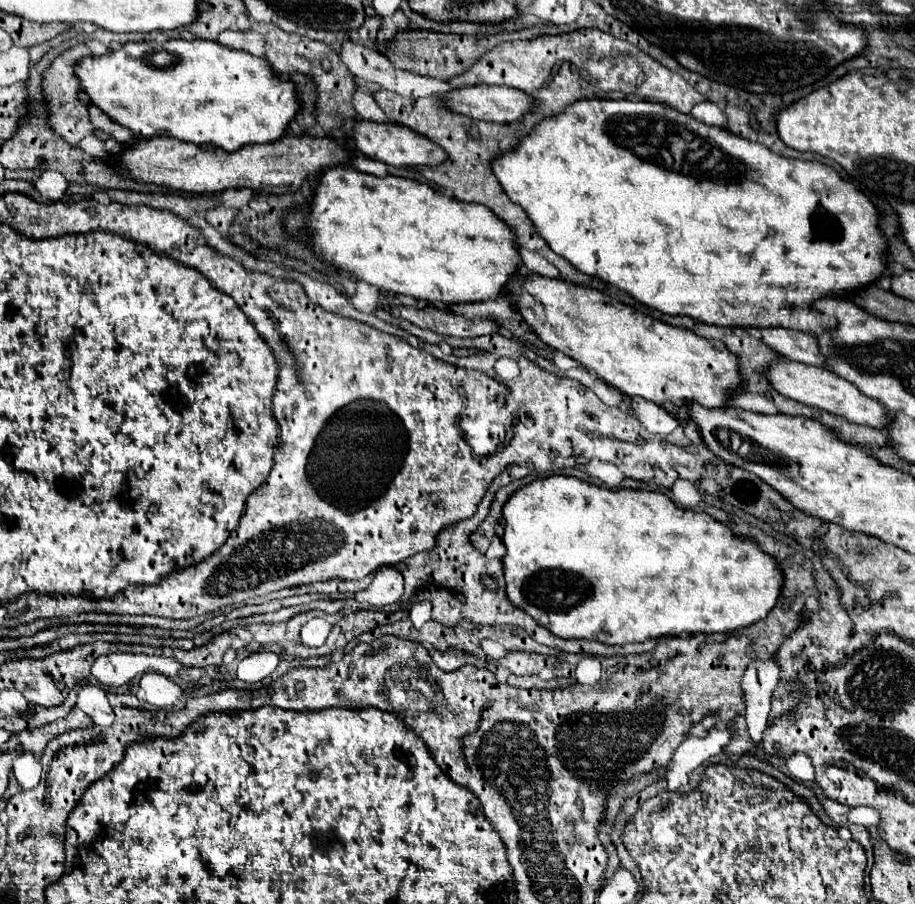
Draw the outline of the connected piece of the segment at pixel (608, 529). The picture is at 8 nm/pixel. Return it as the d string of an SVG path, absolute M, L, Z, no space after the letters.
M553 475L547 479L537 479L517 493L511 495L511 501L503 507L505 515L505 533L503 543L507 547L507 555L503 557L505 581L507 581L507 597L515 607L525 609L537 623L547 627L557 637L565 639L589 639L607 645L625 645L625 643L643 643L647 639L669 637L669 635L691 635L691 633L731 633L735 629L749 627L767 617L767 613L777 605L777 599L783 589L783 571L779 561L761 551L761 547L753 539L743 539L735 535L725 523L715 521L707 513L695 513L689 509L679 509L665 493L661 491L633 491L633 489L617 489L609 491L605 487L585 483L577 477L569 475Z

